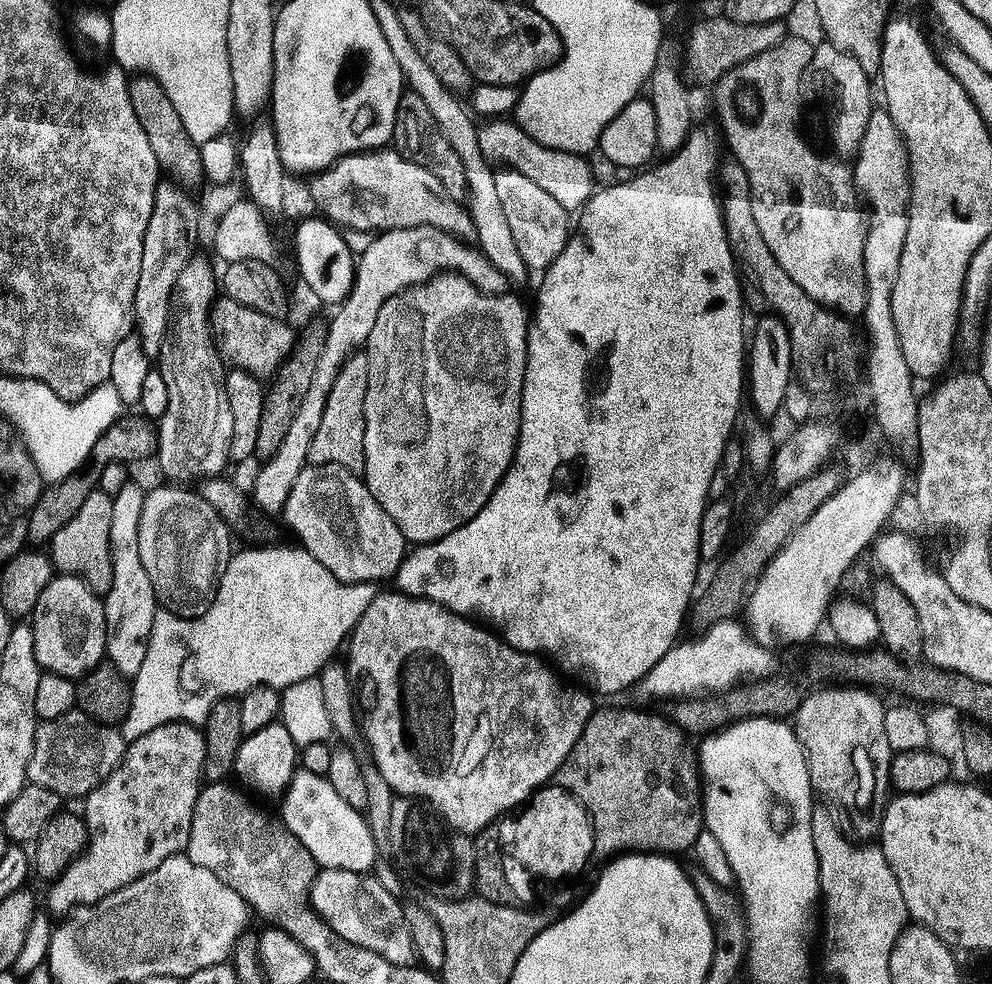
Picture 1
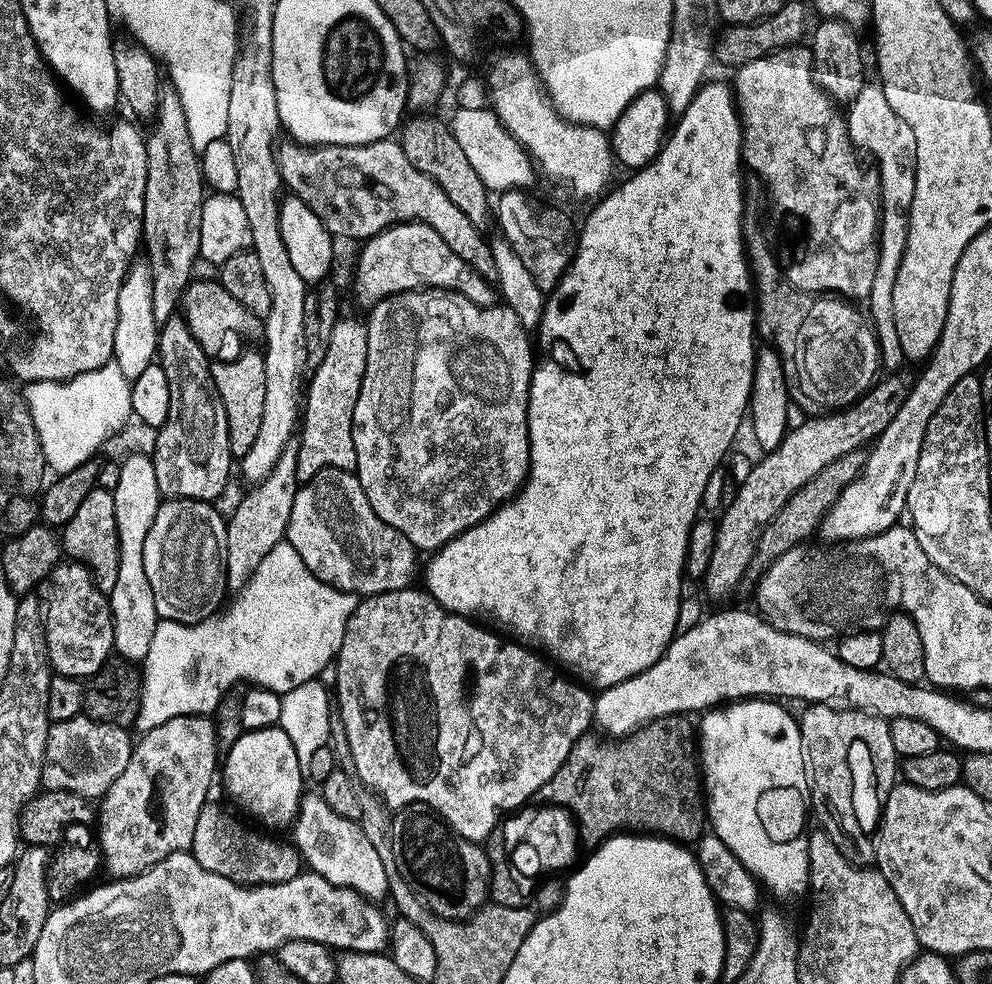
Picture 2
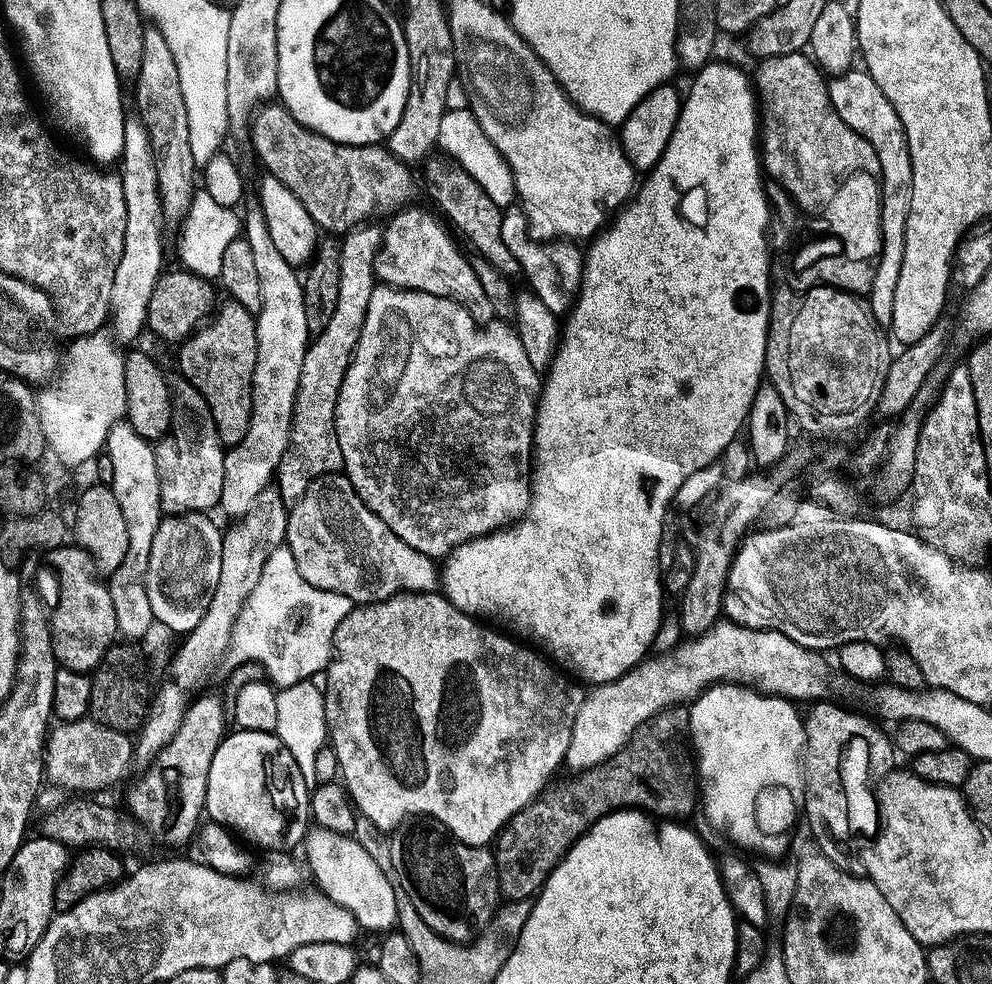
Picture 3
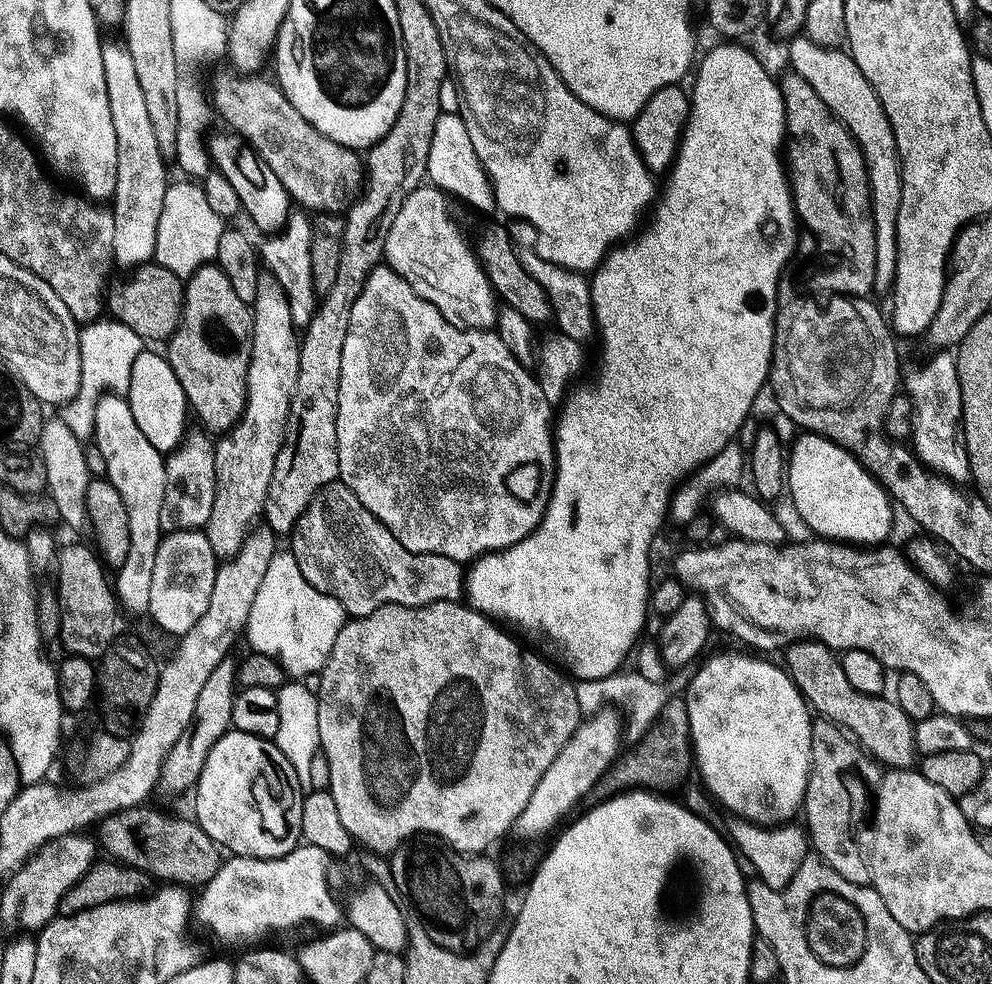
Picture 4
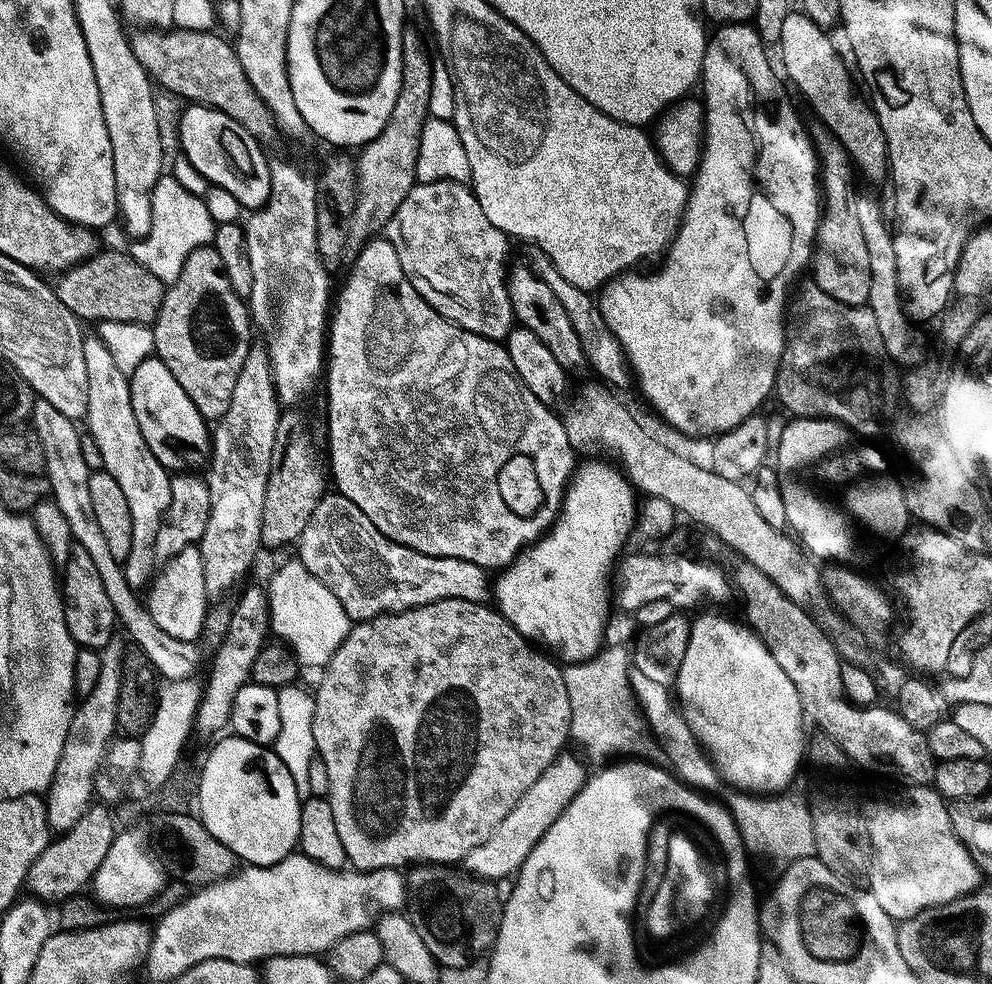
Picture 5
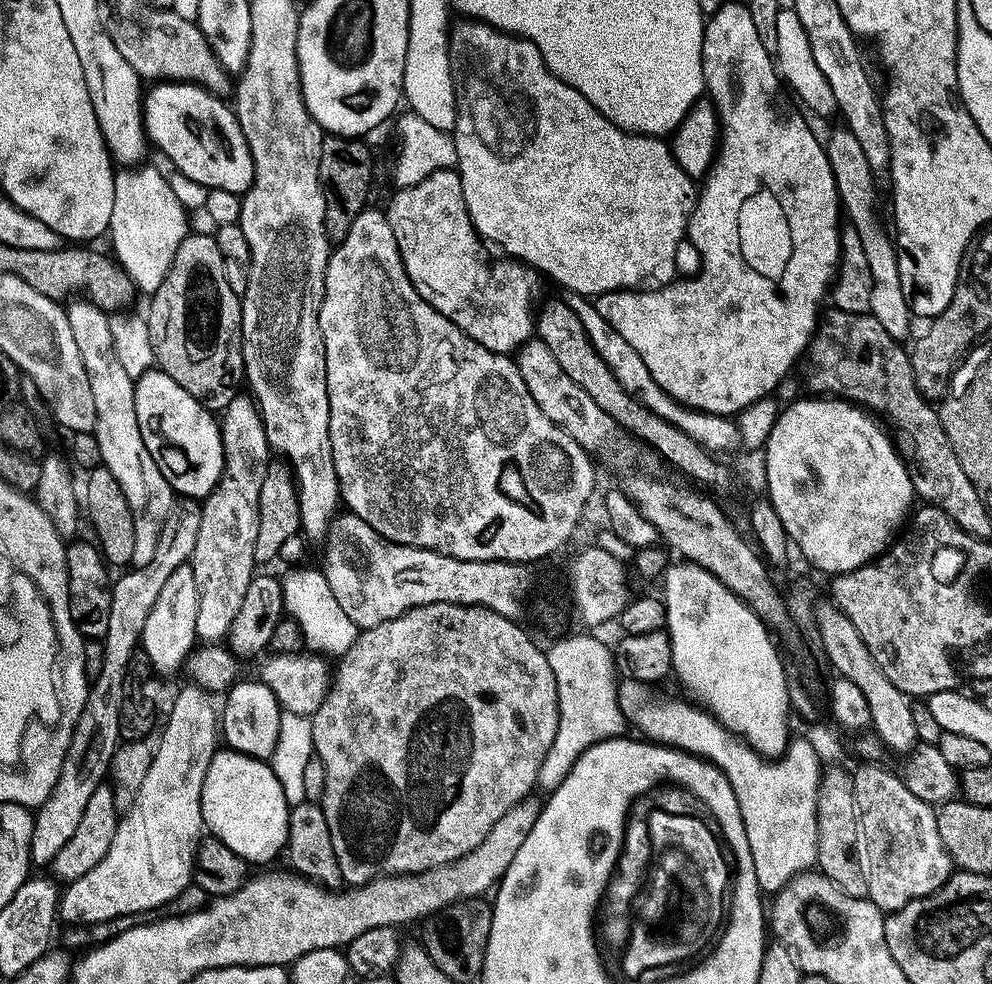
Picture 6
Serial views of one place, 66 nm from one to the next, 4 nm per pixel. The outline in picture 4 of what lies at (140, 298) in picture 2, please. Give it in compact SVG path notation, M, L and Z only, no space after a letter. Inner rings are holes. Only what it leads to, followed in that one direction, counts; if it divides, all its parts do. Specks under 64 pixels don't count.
M112 42L105 43L104 65L106 66L106 90L110 94L110 114L114 114L114 130L118 134L118 186L114 197L116 264L128 268L127 270L135 270L145 264L153 263L155 257L159 223L170 185L169 165L165 161L162 150L158 150L158 137L154 134L153 123L150 122L150 109L146 107L142 85L138 82L138 70L134 70L134 58L127 47L120 45L119 48Z

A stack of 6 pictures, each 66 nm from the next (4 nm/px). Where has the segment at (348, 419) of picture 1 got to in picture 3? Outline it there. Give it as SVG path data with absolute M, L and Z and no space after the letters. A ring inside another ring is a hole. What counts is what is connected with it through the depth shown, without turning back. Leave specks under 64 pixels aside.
M361 227L343 237L340 244L338 302L328 324L308 346L306 362L302 366L300 394L296 400L296 418L292 423L292 445L280 463L278 473L278 491L288 502L301 500L318 478L344 472L344 454L337 427L340 398L356 356L370 298L378 287L375 260L384 244L384 228L372 227Z

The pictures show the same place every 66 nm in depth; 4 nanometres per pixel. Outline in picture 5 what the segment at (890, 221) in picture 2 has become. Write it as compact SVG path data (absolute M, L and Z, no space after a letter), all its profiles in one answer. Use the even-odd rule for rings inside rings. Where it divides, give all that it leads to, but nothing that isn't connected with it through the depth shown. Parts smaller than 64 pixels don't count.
M796 10L788 15L782 29L781 42L778 45L780 60L784 63L782 72L790 81L791 87L808 99L813 110L844 149L852 157L855 167L868 180L880 184L889 179L888 143L875 111L867 103L856 100L852 93L852 80L848 77L848 68L842 57L836 53L829 33L817 26L803 11Z

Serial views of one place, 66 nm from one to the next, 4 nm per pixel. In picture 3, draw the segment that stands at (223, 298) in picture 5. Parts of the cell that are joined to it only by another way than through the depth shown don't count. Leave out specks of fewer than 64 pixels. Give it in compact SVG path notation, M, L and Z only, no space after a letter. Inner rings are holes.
M228 298L225 301L187 341L183 351L192 367L191 379L214 414L214 422L225 449L231 450L243 443L252 426L252 413L256 411L258 330L253 313L247 312L237 300Z

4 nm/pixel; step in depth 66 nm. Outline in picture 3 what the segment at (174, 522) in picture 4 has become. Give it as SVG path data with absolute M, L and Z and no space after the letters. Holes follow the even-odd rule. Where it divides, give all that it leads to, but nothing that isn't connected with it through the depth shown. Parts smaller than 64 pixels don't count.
M187 383L182 385L180 389L178 387L175 389L172 427L168 429L167 436L155 445L160 493L162 494L160 511L165 517L185 516L195 512L215 513L220 508L222 490L226 482L226 458L228 457L228 452L218 432L218 426L214 422L214 414L195 383Z

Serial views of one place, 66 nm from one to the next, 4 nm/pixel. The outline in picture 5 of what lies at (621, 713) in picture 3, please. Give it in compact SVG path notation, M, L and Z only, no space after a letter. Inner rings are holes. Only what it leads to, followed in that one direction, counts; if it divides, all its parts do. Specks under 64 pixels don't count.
M561 754L548 767L546 774L542 774L542 778L538 778L538 782L530 786L528 793L517 802L514 810L510 810L510 814L506 814L506 818L496 827L494 834L490 834L490 838L482 842L482 846L475 848L464 859L463 871L476 876L479 880L493 882L501 882L500 880L506 879L507 876L512 878L519 873L520 867L524 865L534 846L538 846L538 842L544 840L550 826L558 820L570 806L572 799L588 782L589 769L586 770L580 765L578 757L568 755Z

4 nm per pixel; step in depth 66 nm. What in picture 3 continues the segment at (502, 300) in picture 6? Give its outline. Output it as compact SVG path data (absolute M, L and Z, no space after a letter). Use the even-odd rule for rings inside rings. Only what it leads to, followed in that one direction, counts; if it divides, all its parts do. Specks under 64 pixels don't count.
M409 206L397 211L389 219L393 220L386 224L384 244L375 260L377 281L399 291L447 296L449 300L472 306L476 299L479 301L483 297L484 291L474 274L469 257L460 253L455 242L448 237L449 229L439 219L436 221L430 213L416 207Z

